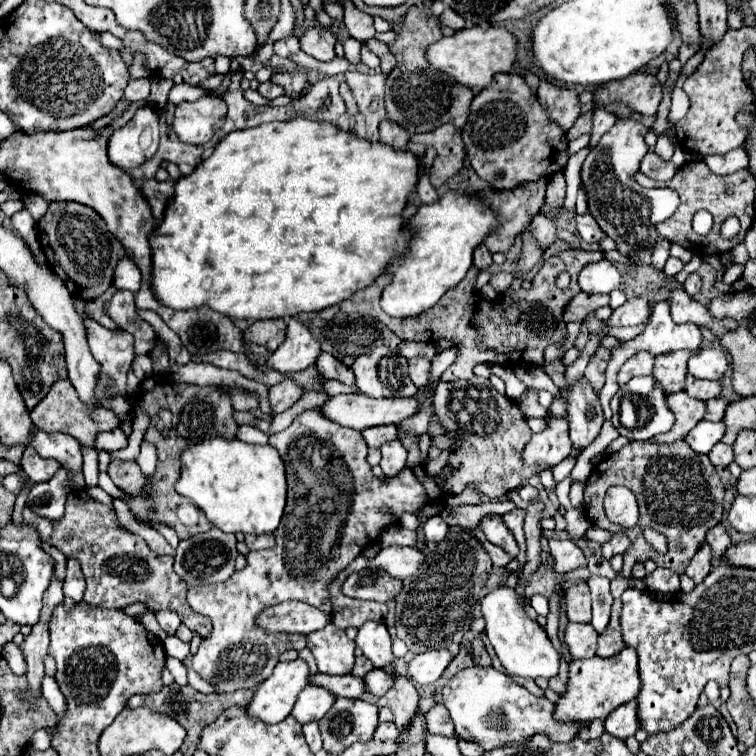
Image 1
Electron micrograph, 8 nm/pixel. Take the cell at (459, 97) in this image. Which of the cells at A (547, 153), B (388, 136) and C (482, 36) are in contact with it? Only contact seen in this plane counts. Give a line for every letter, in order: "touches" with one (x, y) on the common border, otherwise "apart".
A: touches (468, 112)
B: touches (400, 126)
C: touches (440, 71)

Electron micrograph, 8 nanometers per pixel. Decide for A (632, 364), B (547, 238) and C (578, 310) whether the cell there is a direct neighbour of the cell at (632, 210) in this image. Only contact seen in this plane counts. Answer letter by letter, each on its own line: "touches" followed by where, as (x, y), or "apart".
A: apart
B: apart
C: apart

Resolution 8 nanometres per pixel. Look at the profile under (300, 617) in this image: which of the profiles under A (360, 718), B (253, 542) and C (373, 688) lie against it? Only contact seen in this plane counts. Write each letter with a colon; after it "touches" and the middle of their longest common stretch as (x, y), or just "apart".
A: apart
B: apart
C: apart

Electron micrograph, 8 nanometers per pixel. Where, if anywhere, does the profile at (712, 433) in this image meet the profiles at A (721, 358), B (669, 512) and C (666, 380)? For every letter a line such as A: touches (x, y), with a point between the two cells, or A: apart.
A: apart
B: touches (692, 449)
C: apart

